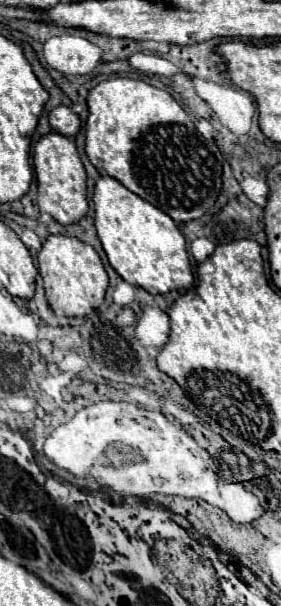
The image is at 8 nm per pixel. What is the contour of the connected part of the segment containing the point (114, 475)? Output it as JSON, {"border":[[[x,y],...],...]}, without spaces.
{"border":[[[101,401],[81,409],[69,423],[59,425],[43,445],[45,457],[57,465],[59,469],[69,471],[71,475],[91,477],[99,485],[111,487],[115,493],[131,495],[131,497],[145,497],[151,493],[161,495],[181,495],[181,497],[199,497],[207,503],[221,507],[235,523],[251,523],[253,519],[261,517],[265,509],[259,505],[257,497],[241,487],[241,483],[225,483],[219,477],[217,467],[209,453],[195,443],[191,435],[187,435],[179,425],[167,421],[167,417],[159,411],[139,409],[133,403],[125,401]]]}

